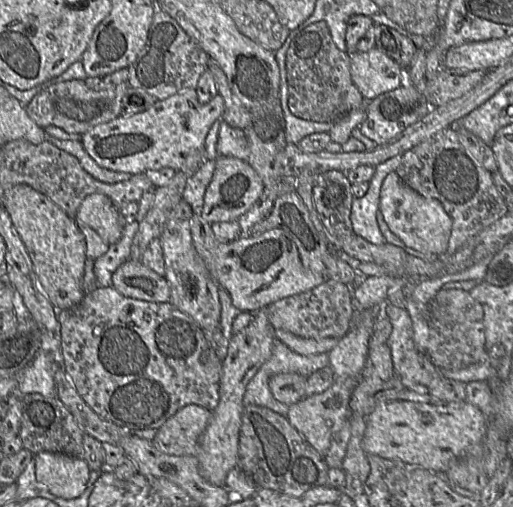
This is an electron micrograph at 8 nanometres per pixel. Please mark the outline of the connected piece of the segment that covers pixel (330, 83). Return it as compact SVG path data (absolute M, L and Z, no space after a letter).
M323 21L312 23L300 31L290 43L286 52L285 63L288 108L298 118L313 122L335 122L367 102L352 81L350 73L351 55L336 47L330 30Z

